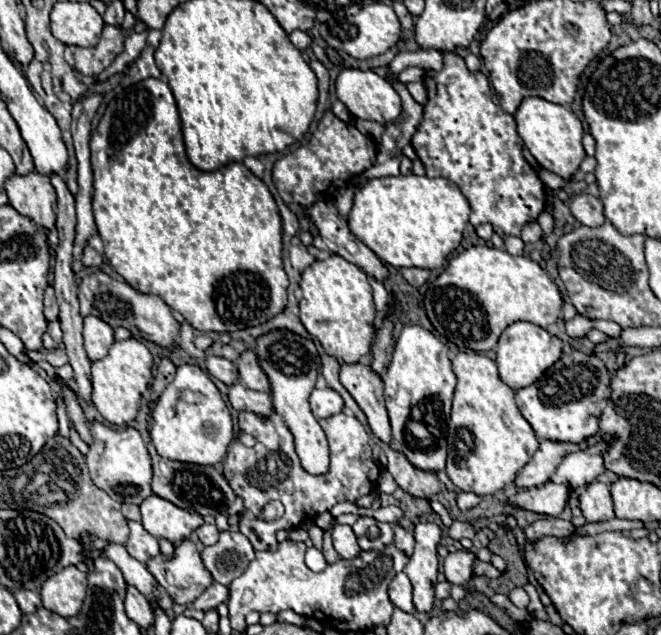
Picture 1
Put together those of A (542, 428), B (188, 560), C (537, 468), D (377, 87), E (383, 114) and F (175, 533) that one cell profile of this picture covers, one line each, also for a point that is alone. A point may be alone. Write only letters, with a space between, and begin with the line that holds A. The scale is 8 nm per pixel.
A
B
C
D E
F

